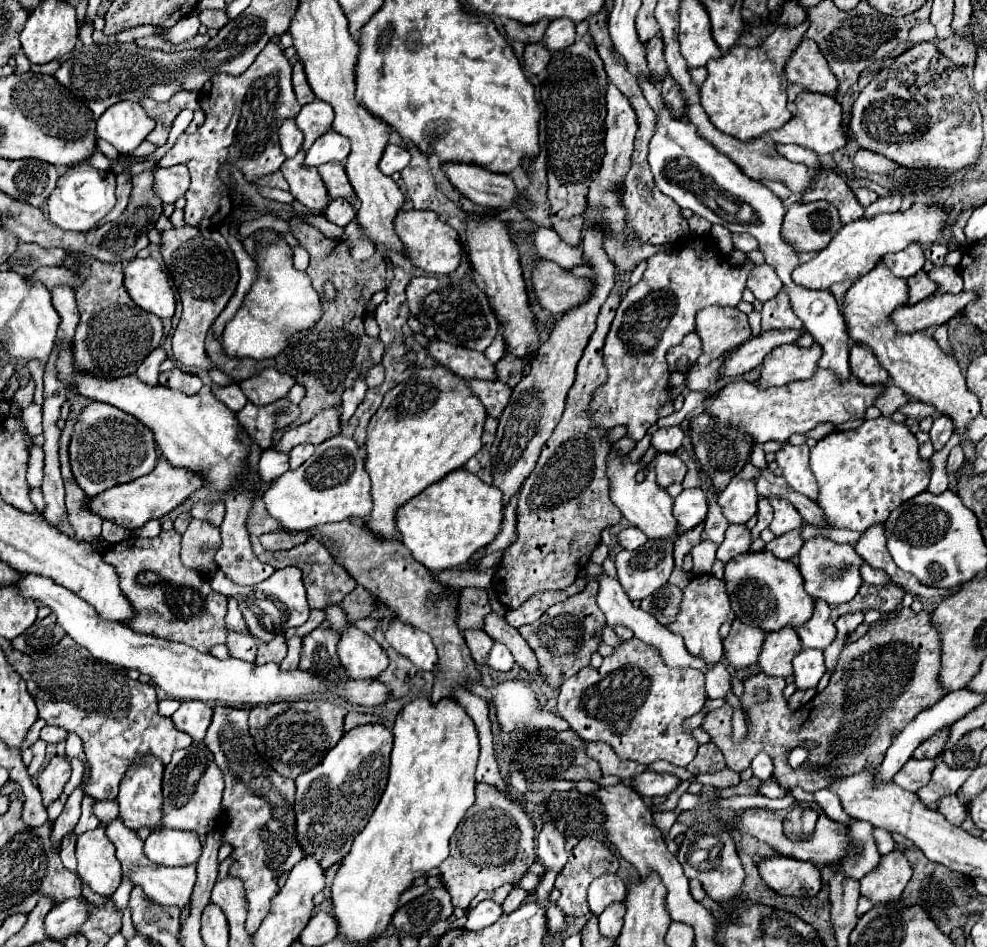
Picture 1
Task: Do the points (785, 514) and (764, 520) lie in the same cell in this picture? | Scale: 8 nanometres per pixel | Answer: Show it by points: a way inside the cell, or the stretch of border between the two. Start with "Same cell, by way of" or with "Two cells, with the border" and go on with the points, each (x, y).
Two cells, with the border (768, 498), (768, 501), (770, 502), (770, 505), (773, 509), (773, 519), (770, 523), (769, 528)

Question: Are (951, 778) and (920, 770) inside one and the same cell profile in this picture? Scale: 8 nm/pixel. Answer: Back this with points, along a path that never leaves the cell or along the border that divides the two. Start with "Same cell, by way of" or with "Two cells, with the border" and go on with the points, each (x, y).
Two cells, with the border (917, 792), (920, 789), (923, 789), (926, 785), (928, 785), (932, 773), (934, 772), (934, 769), (936, 768), (937, 764)

